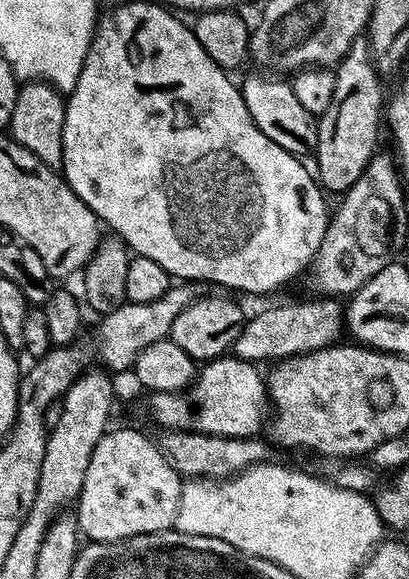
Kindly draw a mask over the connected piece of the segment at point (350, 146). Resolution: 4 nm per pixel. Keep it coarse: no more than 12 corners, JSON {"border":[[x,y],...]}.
{"border":[[367,41],[335,67],[314,170],[340,196],[378,152],[385,102]]}

